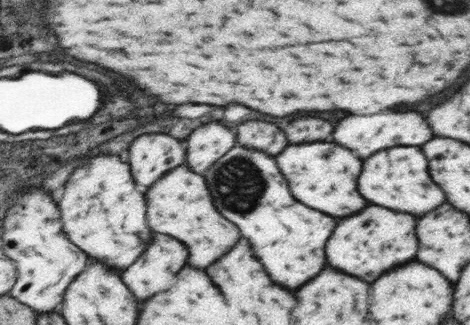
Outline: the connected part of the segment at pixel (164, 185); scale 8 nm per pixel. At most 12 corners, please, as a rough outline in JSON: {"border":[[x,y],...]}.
{"border":[[187,165],[148,190],[152,230],[208,268],[240,240]]}

